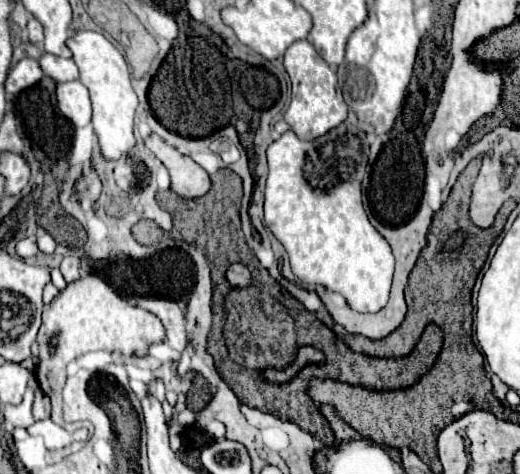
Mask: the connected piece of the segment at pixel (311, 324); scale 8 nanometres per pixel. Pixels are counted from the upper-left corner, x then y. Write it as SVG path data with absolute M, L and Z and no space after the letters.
M302 309L296 315L296 335L298 335L298 345L312 345L326 355L324 365L316 373L320 379L338 379L348 385L358 385L358 387L374 389L374 391L394 391L394 389L412 387L420 377L424 377L430 371L430 367L434 365L434 361L442 349L440 327L428 325L426 331L422 333L422 339L414 347L414 351L402 359L380 359L380 357L368 357L364 353L354 353L348 345L344 345L324 323L320 323L306 309Z

